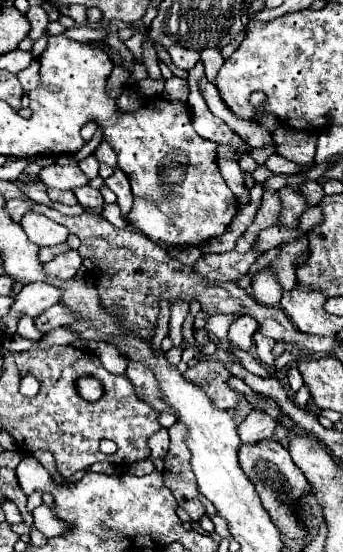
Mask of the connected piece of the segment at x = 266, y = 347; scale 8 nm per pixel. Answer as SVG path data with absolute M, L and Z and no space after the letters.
M260 331L254 335L254 341L256 341L256 353L258 353L258 359L260 359L270 371L274 371L274 355L272 355L272 347L276 345L276 341L266 339Z

